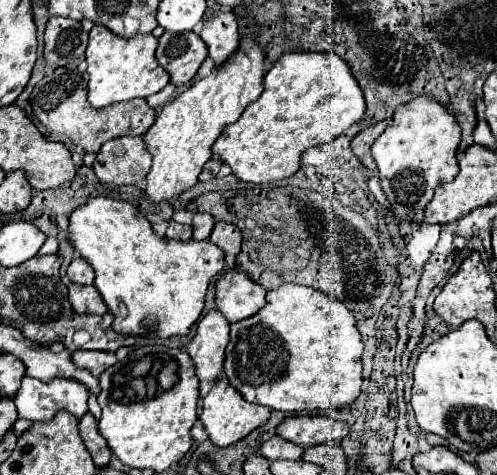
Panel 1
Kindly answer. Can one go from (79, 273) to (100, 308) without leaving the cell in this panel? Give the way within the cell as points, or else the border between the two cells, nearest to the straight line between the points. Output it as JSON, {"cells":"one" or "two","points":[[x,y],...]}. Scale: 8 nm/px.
{"cells":"two","points":[[68,282],[72,282],[76,285],[81,286],[90,286],[94,284]]}

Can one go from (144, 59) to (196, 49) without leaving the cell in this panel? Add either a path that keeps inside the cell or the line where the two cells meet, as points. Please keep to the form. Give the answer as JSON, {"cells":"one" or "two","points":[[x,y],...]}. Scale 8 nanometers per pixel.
{"cells":"two","points":[[157,38],[158,46],[155,52],[155,56],[157,62],[169,73],[169,83]]}

